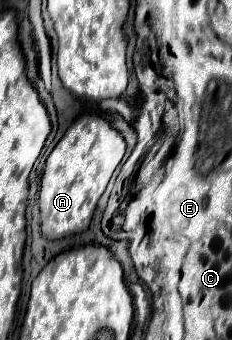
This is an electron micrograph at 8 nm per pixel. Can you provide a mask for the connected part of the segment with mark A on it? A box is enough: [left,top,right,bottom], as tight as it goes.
[39,115,125,239]

